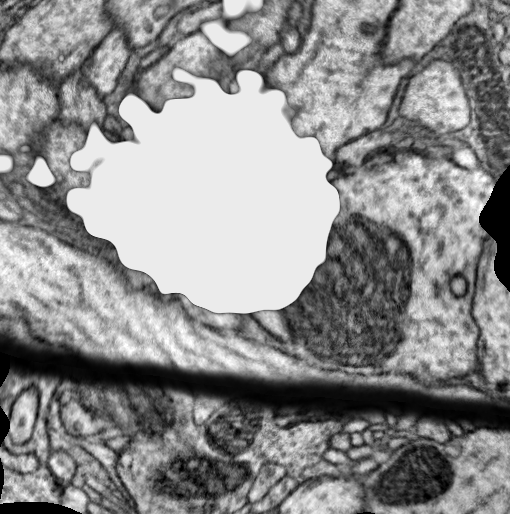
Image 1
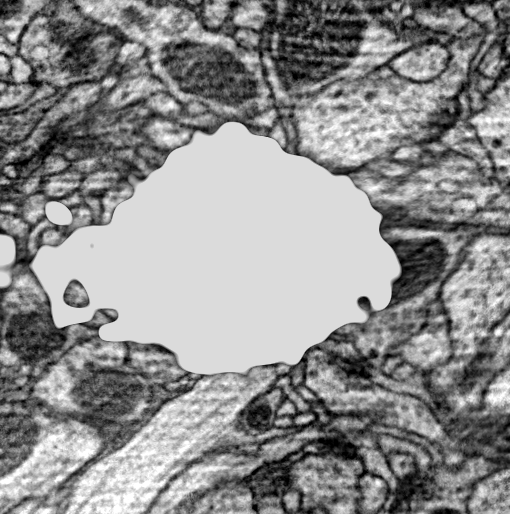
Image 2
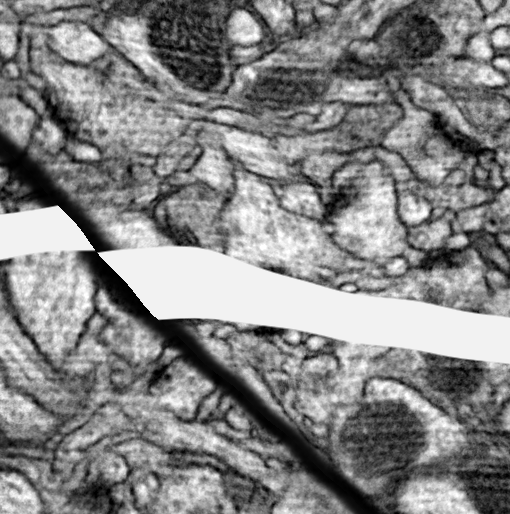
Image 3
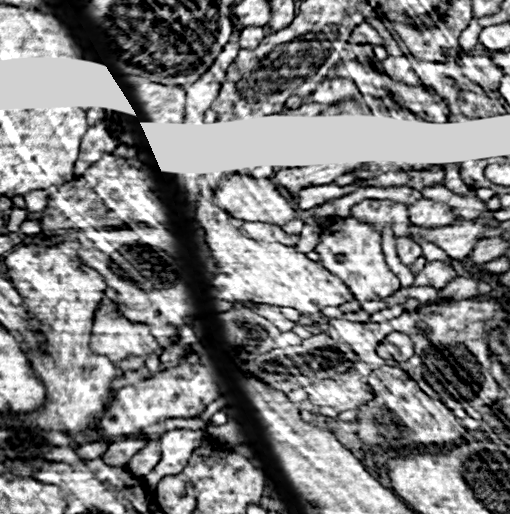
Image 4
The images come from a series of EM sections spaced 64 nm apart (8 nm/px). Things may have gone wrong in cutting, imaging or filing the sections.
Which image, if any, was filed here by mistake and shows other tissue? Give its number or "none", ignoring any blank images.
1

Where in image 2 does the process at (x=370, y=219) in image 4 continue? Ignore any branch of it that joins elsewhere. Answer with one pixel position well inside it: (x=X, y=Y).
(x=96, y=182)

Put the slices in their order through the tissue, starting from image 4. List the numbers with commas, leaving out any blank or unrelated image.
4, 2, 3

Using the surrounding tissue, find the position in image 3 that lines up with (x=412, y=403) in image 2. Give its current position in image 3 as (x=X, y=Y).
(x=108, y=410)

